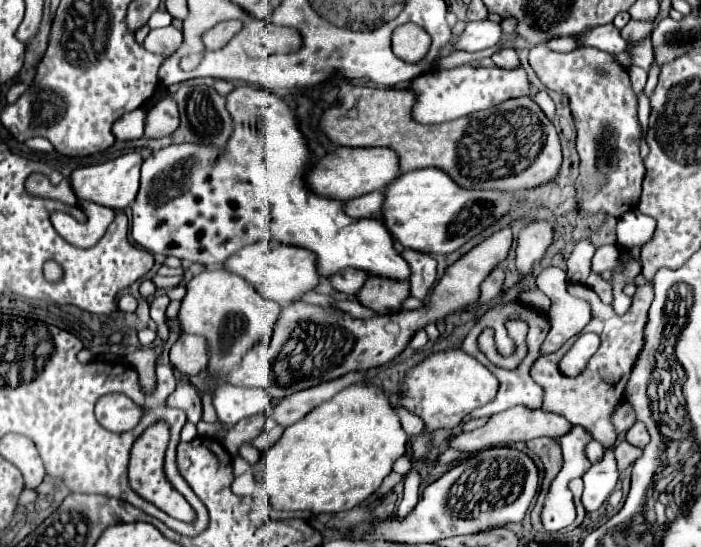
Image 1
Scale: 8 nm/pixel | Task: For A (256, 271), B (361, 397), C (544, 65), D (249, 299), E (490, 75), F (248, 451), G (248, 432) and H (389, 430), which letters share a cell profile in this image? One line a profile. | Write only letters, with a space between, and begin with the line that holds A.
A
B H
C
D
E
F
G

